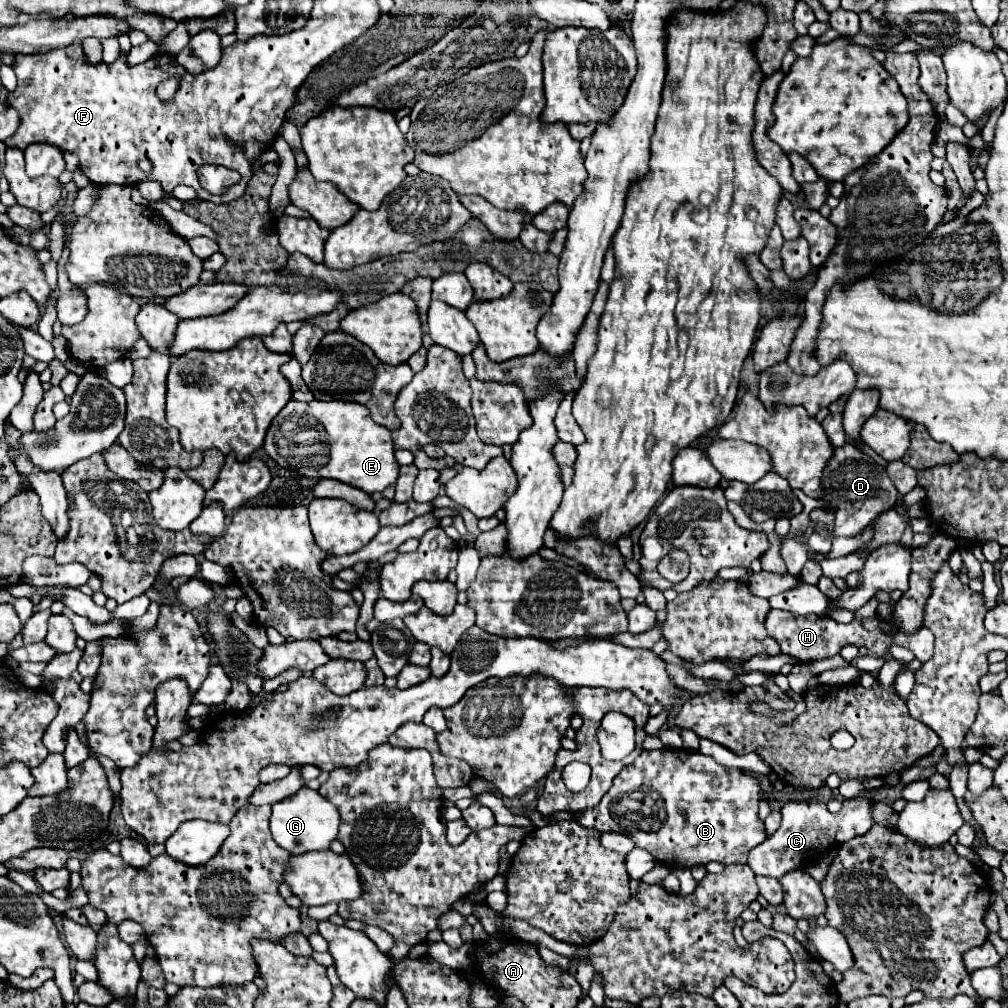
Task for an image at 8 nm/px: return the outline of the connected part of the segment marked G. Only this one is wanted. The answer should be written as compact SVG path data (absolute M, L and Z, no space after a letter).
M301 787L295 795L289 795L287 799L273 805L271 813L271 833L273 839L287 849L291 855L299 855L305 851L321 851L329 849L329 843L337 837L339 827L339 813L333 803L323 799L317 791L309 787Z

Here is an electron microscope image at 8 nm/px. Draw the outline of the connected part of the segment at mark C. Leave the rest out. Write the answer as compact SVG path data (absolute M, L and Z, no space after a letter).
M845 799L843 809L837 815L833 815L827 811L825 803L789 801L781 809L783 815L781 827L771 837L767 837L763 843L749 851L747 865L753 869L755 875L767 875L775 879L781 879L787 871L805 869L809 863L815 863L827 849L867 833L873 825L871 805L873 801L869 799Z

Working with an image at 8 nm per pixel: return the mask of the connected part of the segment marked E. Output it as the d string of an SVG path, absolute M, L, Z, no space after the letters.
M317 399L309 403L289 401L273 419L263 449L279 467L297 471L309 479L335 479L353 485L367 495L381 493L389 485L395 485L399 477L391 431L375 425L367 407L361 403Z

